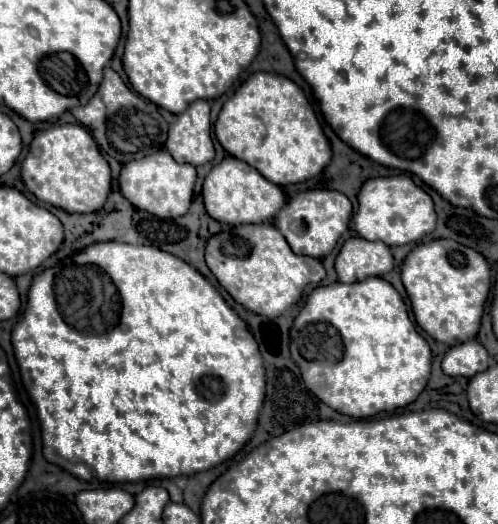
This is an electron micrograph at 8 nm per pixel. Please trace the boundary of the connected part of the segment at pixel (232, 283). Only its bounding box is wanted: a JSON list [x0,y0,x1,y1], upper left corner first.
[205,224,325,318]

